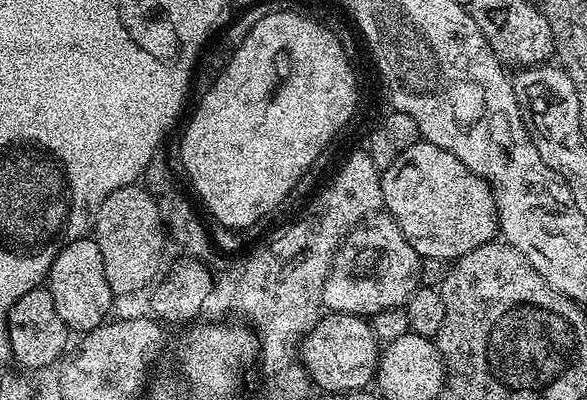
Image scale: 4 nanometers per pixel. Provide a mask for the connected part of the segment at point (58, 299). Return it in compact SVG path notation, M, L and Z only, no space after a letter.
M94 238L74 240L65 245L47 273L46 283L53 294L53 306L57 306L57 314L61 314L61 322L65 322L72 333L92 332L112 315L113 297L109 282L105 282L105 262Z

